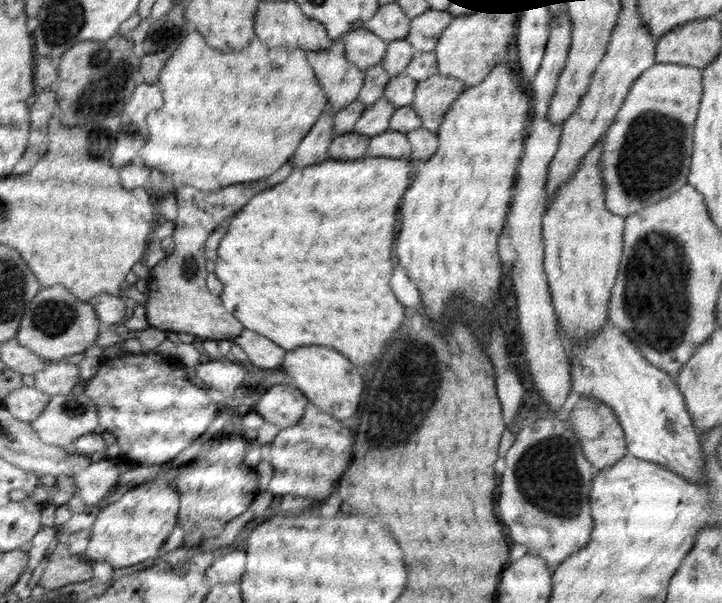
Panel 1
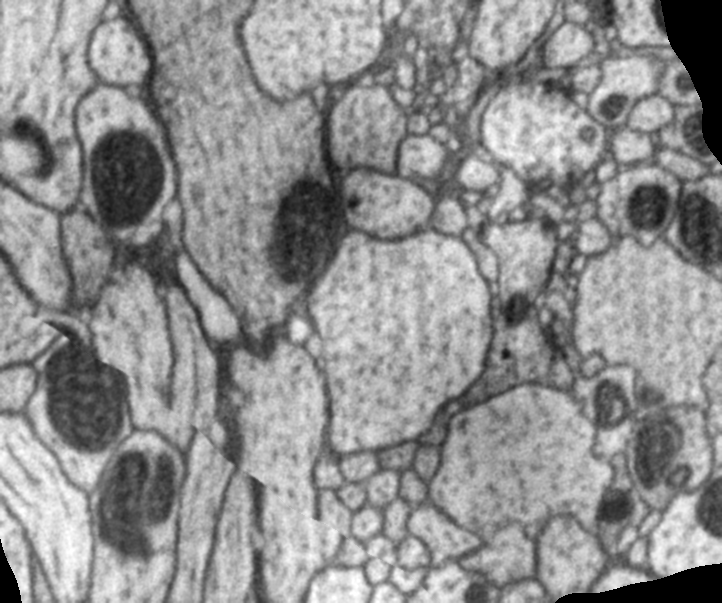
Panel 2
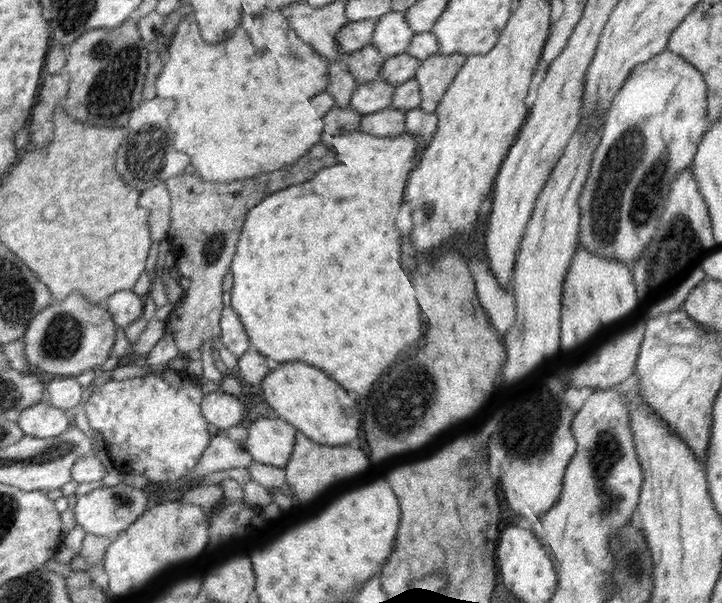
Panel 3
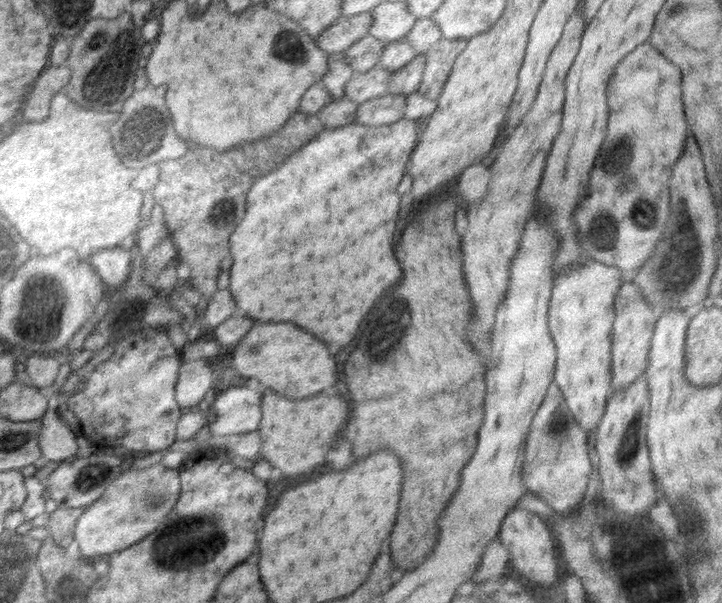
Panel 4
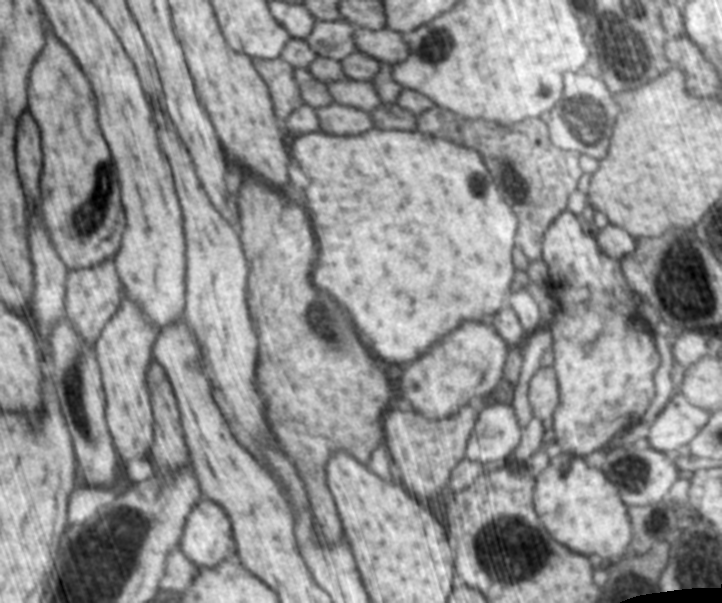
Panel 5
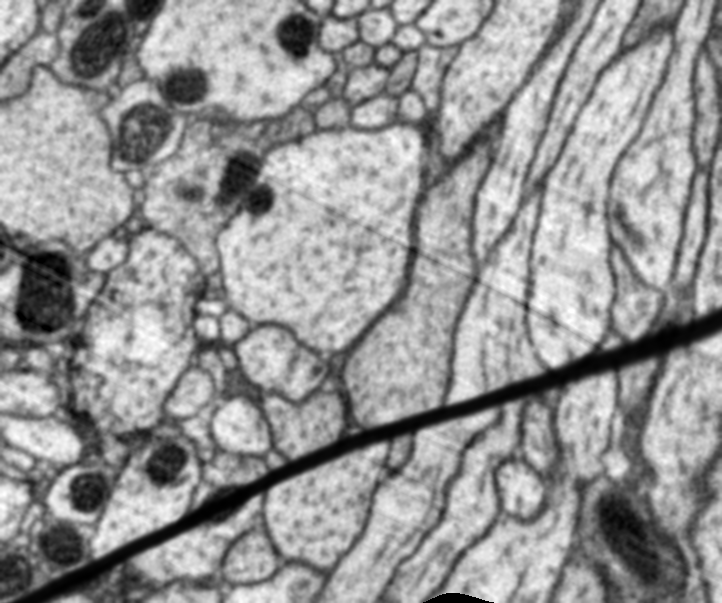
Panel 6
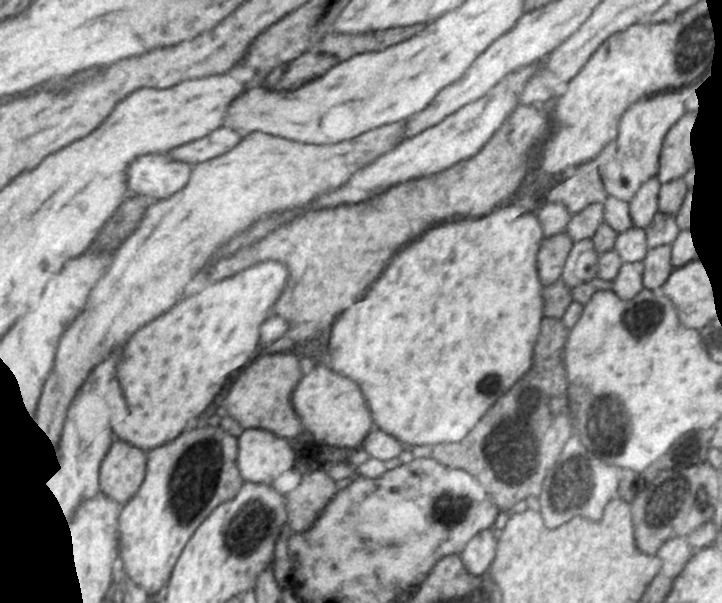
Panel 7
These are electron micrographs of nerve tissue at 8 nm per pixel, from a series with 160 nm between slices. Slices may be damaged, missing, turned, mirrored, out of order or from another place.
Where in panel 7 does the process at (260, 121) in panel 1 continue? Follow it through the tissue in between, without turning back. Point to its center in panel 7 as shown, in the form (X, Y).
(647, 378)

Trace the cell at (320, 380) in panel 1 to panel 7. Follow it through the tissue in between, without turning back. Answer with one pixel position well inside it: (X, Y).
(332, 407)

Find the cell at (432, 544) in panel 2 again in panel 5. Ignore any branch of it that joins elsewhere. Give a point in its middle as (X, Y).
(408, 8)

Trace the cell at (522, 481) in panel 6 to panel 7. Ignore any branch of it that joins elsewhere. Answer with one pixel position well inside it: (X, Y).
(157, 174)

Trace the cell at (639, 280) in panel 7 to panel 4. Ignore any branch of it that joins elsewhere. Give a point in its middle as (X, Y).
(335, 39)

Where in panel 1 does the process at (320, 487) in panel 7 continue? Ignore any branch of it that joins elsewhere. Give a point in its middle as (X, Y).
(225, 376)

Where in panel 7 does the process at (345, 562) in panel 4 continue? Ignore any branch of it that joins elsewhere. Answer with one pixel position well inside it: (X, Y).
(170, 374)

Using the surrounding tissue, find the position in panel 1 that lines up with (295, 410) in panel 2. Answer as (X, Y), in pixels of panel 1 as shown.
(434, 196)

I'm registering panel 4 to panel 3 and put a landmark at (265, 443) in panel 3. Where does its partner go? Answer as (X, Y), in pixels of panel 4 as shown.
(238, 412)

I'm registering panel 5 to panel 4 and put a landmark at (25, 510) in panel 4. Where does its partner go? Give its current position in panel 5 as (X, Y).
(684, 507)

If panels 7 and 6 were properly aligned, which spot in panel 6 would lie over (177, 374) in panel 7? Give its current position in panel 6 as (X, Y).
(321, 487)

